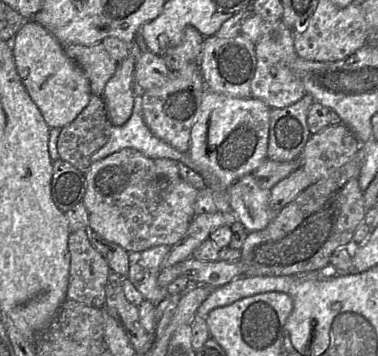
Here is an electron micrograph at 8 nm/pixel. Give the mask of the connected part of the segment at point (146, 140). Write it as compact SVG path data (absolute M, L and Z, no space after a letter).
M133 77L134 106L129 120L122 126L111 125L110 136L107 143L92 156L92 161L104 159L112 153L123 149L134 149L152 158L168 158L183 163L195 172L199 173L207 185L213 184L216 177L206 168L203 168L192 160L189 152L181 152L165 141L154 135L143 119L142 99L135 92Z

